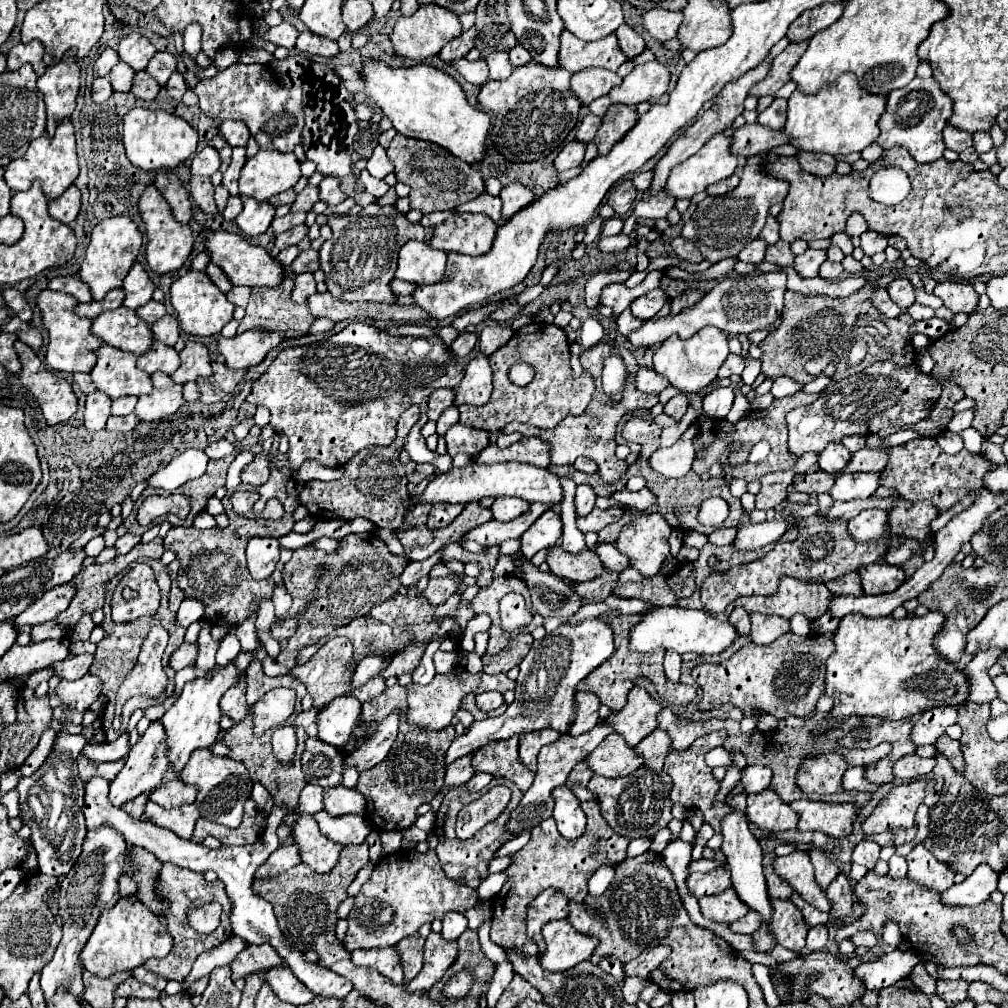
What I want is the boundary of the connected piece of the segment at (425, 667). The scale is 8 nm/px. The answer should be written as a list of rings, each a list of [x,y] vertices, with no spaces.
[[[442,634],[442,636],[436,636],[424,650],[422,658],[420,658],[420,664],[416,666],[416,670],[412,672],[412,682],[416,684],[428,684],[432,678],[434,678],[434,664],[432,664],[432,656],[434,656],[434,650],[440,648],[440,642],[444,638],[450,638],[450,634]]]

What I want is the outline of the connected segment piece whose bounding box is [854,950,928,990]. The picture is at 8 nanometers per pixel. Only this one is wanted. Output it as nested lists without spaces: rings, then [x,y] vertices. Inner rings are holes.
[[[892,950],[874,962],[858,964],[854,968],[854,976],[866,978],[870,990],[882,990],[882,988],[892,986],[898,980],[906,978],[918,962],[928,962],[928,958],[926,956],[920,958],[918,954],[914,954],[910,950],[908,952]]]

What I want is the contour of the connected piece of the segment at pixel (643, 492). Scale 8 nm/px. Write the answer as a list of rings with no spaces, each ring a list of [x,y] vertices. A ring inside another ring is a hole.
[[[647,487],[636,492],[629,491],[625,488],[619,494],[620,505],[627,505],[631,508],[636,508],[636,510],[646,510],[655,502],[655,495]]]

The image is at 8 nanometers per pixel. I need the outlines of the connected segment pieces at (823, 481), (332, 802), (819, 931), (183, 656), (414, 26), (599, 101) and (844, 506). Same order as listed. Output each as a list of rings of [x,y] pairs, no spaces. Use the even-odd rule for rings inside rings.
[[[818,470],[818,472],[810,472],[808,476],[804,476],[796,484],[796,490],[806,492],[806,494],[818,494],[818,492],[828,492],[832,486],[834,486],[834,476]]]
[[[340,784],[324,792],[324,808],[328,814],[334,814],[334,816],[364,814],[366,800],[358,790],[352,790]]]
[[[814,926],[808,930],[808,938],[806,938],[806,952],[814,952],[814,950],[822,950],[828,942],[828,928],[826,926]]]
[[[186,642],[180,644],[180,646],[172,652],[172,656],[170,656],[170,668],[174,668],[174,670],[178,672],[178,670],[194,664],[194,660],[196,660],[196,650],[198,650],[196,644],[186,644]]]
[[[426,4],[420,6],[412,16],[408,18],[400,18],[394,26],[394,32],[390,36],[394,48],[398,54],[408,56],[408,58],[416,58],[416,60],[424,60],[428,56],[434,56],[442,50],[442,46],[446,42],[450,42],[452,38],[456,38],[462,32],[462,24],[458,20],[458,16],[452,14],[452,10],[446,10],[438,4]]]
[[[602,96],[602,98],[596,98],[592,104],[588,104],[588,108],[590,108],[592,114],[596,114],[596,116],[604,116],[604,112],[608,110],[610,104],[612,104],[610,98],[608,98],[608,96]]]
[[[852,500],[852,502],[836,502],[824,516],[826,518],[854,518],[856,514],[860,514],[860,510],[864,508],[884,508],[890,510],[890,502],[888,500]]]

